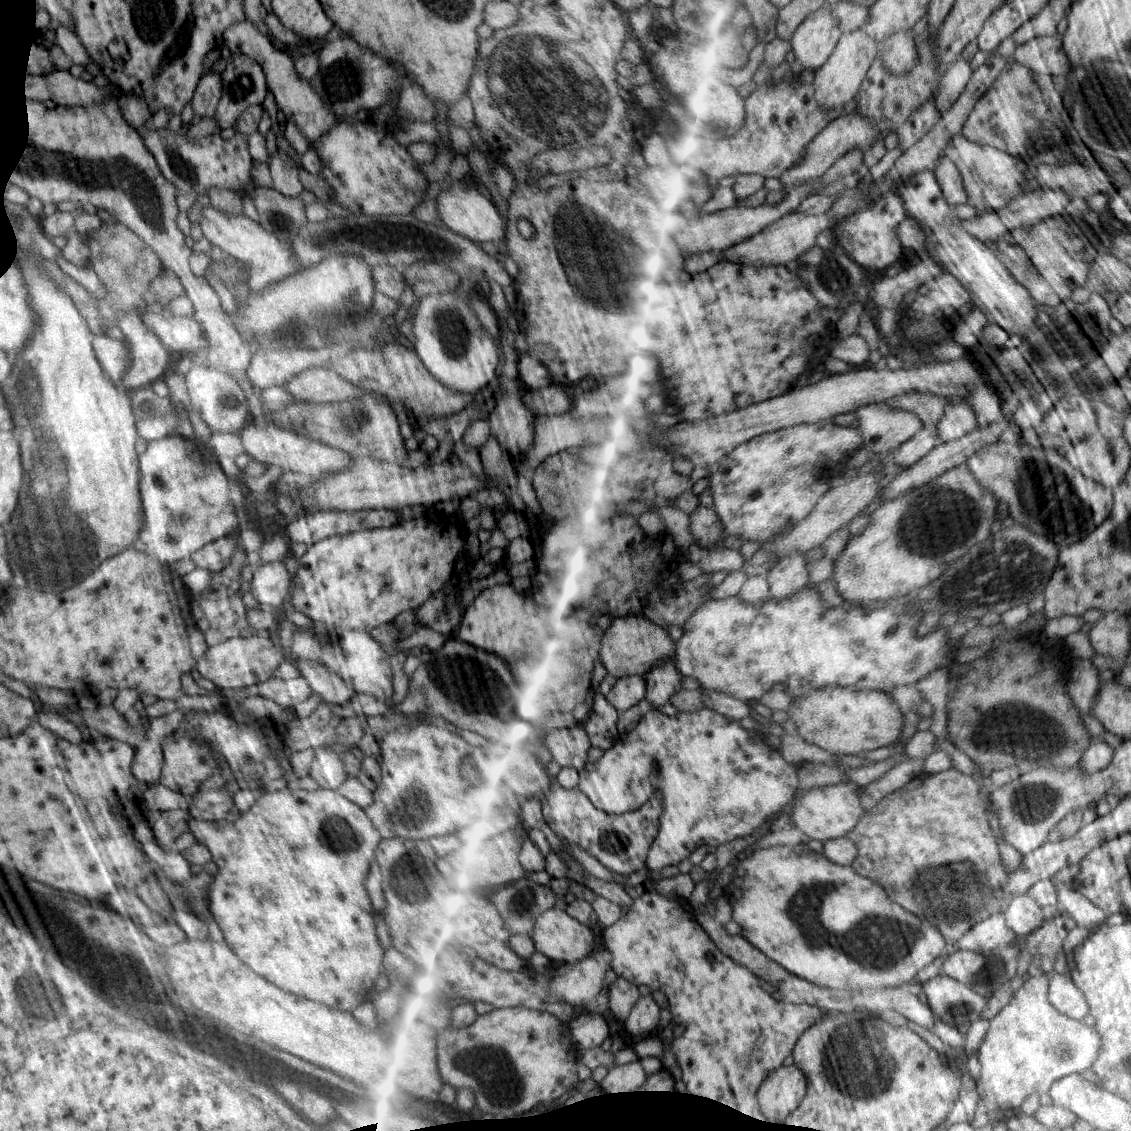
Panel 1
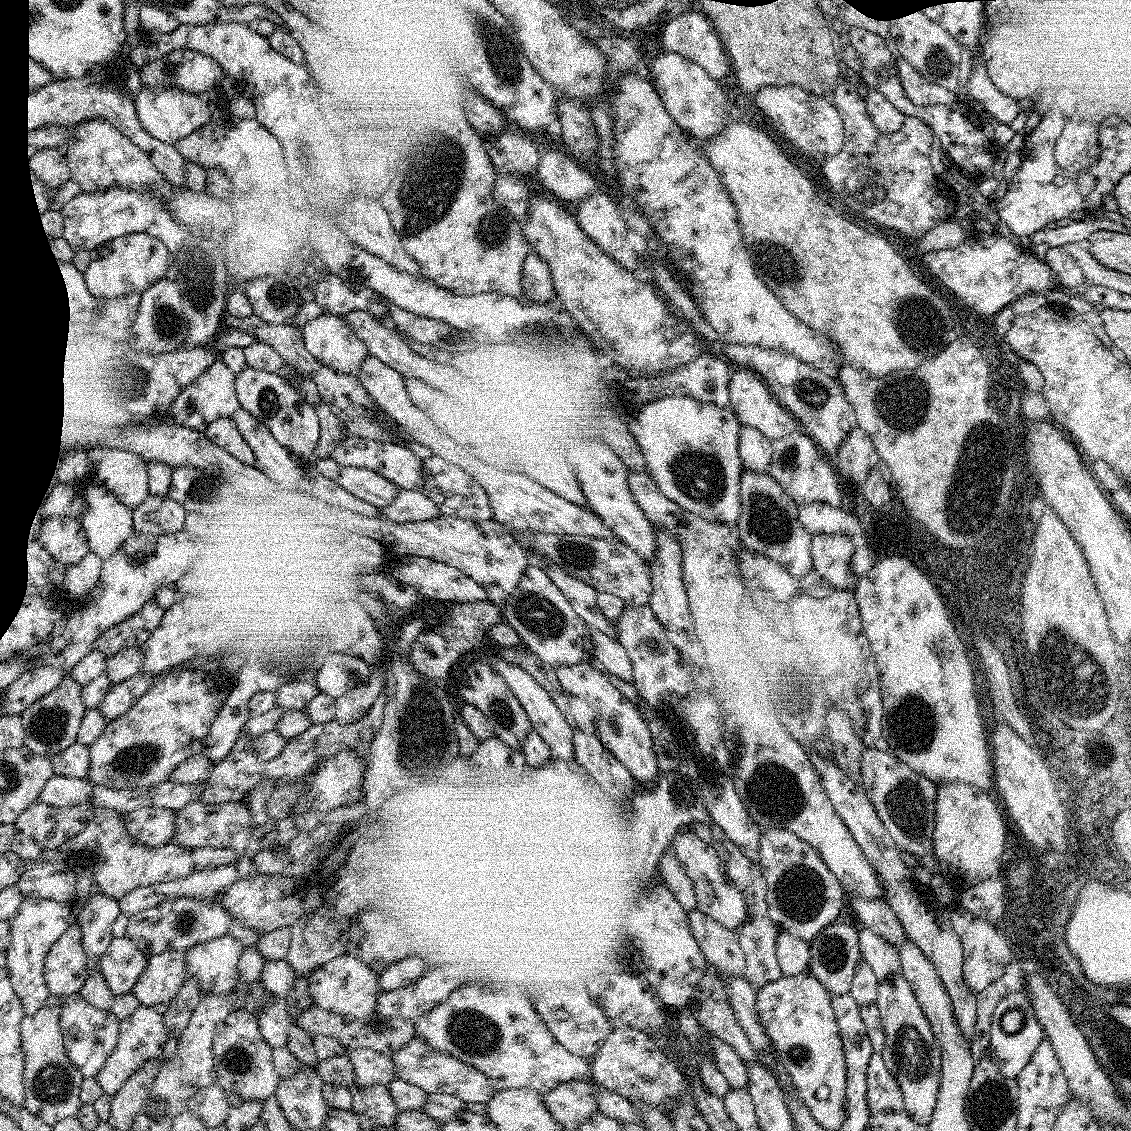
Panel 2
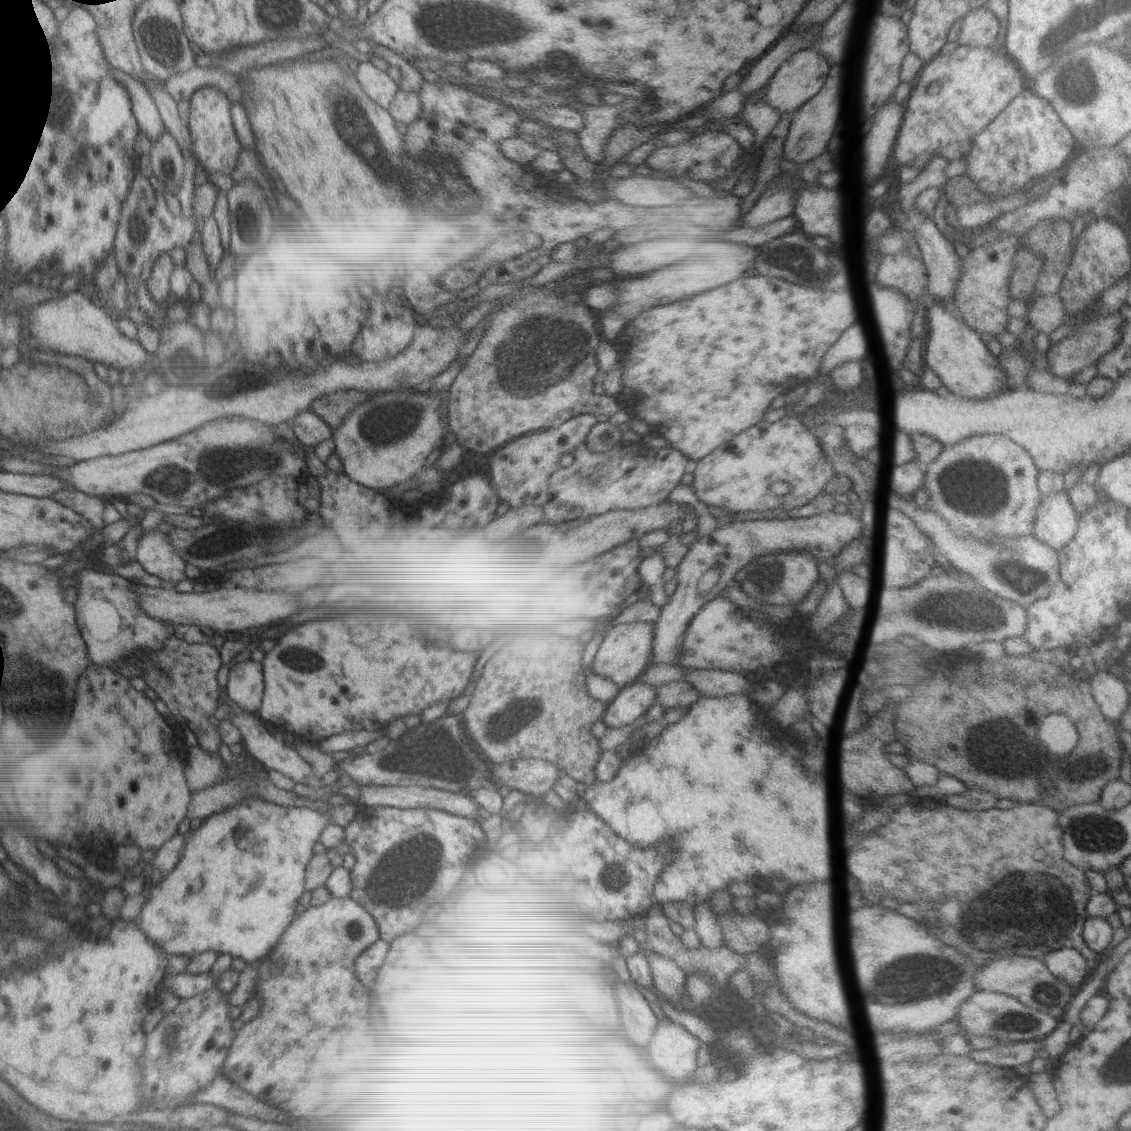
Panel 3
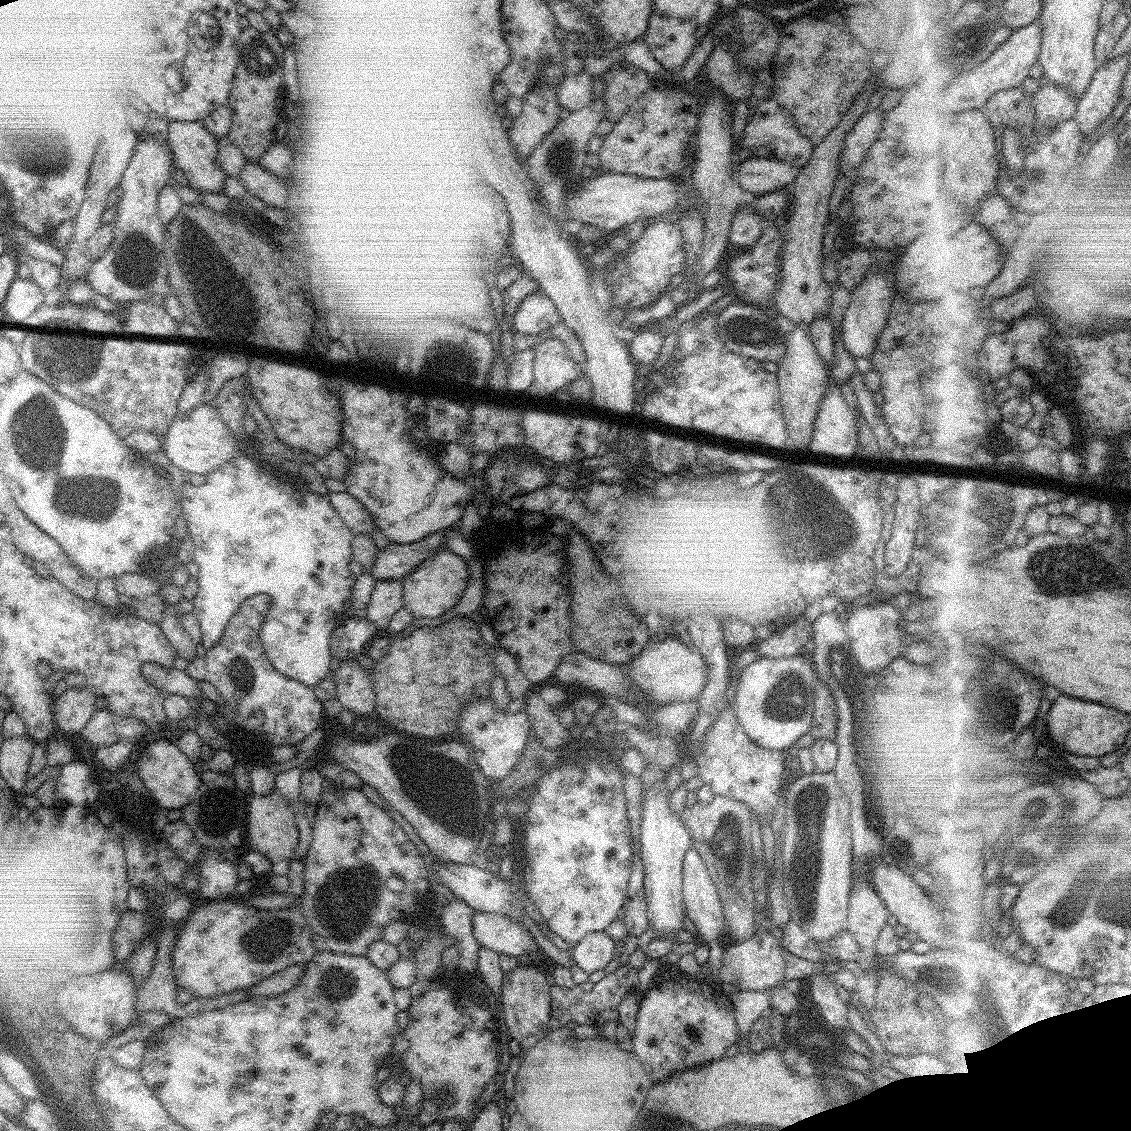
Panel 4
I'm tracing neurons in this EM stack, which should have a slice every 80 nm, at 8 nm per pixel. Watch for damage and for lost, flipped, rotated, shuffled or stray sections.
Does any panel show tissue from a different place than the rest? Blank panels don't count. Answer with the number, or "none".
2

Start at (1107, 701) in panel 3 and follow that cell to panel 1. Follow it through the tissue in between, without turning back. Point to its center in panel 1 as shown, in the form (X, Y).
(1109, 635)

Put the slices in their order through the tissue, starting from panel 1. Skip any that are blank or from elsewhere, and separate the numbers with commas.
1, 4, 3

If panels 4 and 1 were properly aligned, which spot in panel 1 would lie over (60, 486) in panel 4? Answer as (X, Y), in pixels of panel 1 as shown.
(824, 940)

